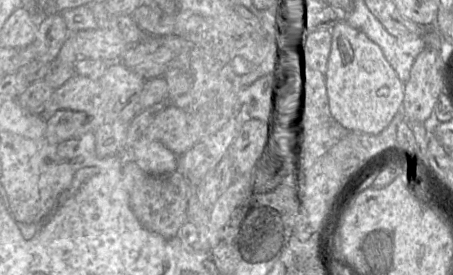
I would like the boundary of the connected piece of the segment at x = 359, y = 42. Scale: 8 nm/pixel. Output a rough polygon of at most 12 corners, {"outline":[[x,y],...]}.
{"outline":[[333,24],[324,75],[331,116],[379,134],[404,83],[381,48]]}

